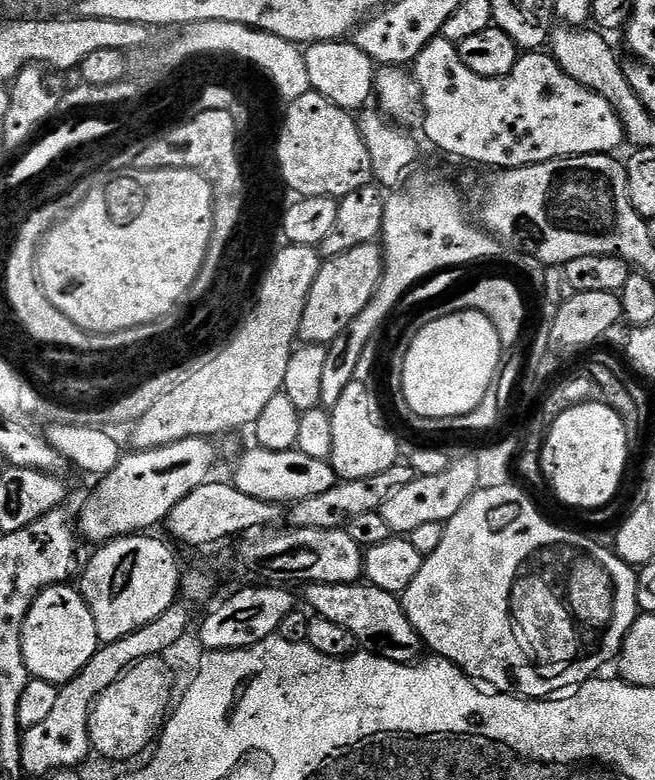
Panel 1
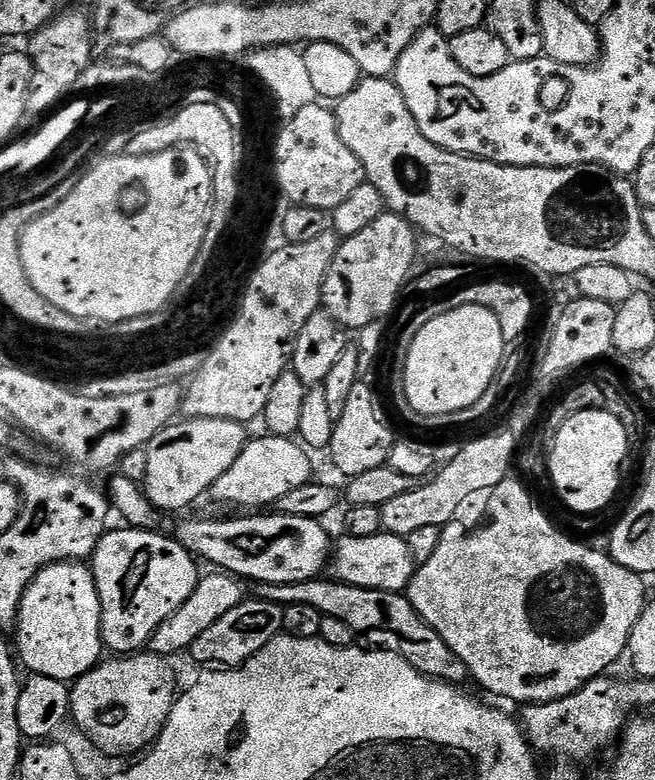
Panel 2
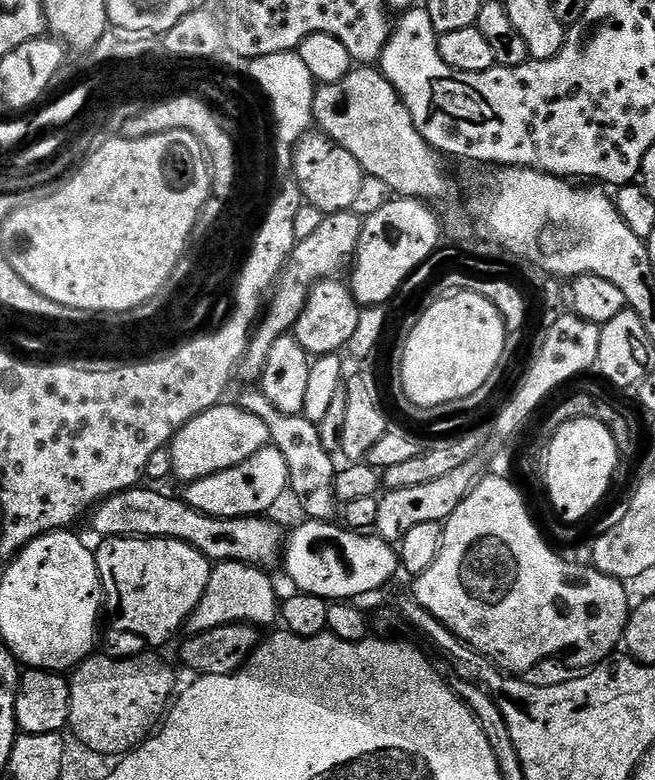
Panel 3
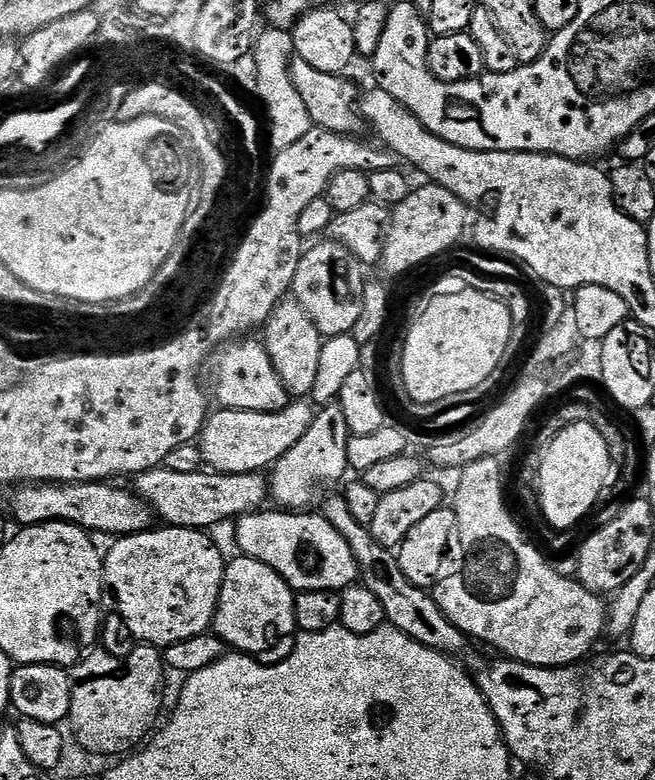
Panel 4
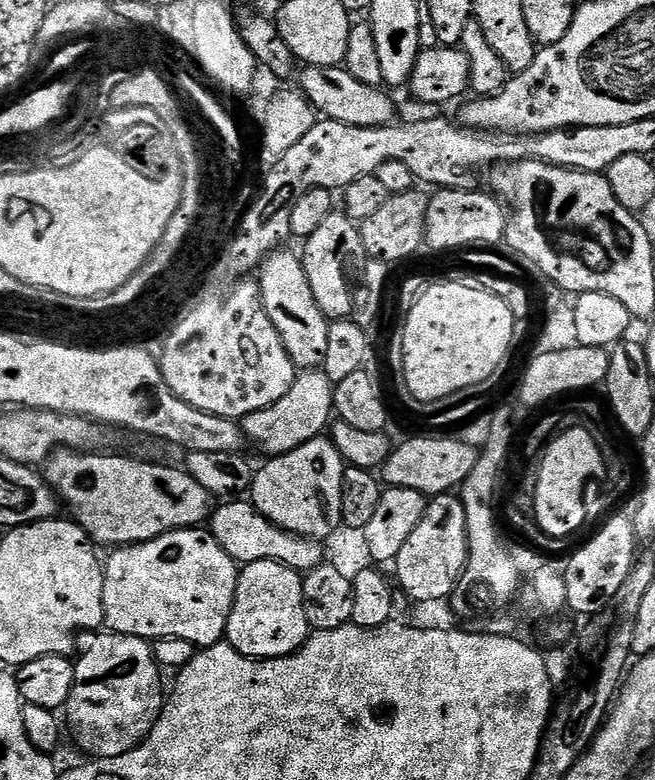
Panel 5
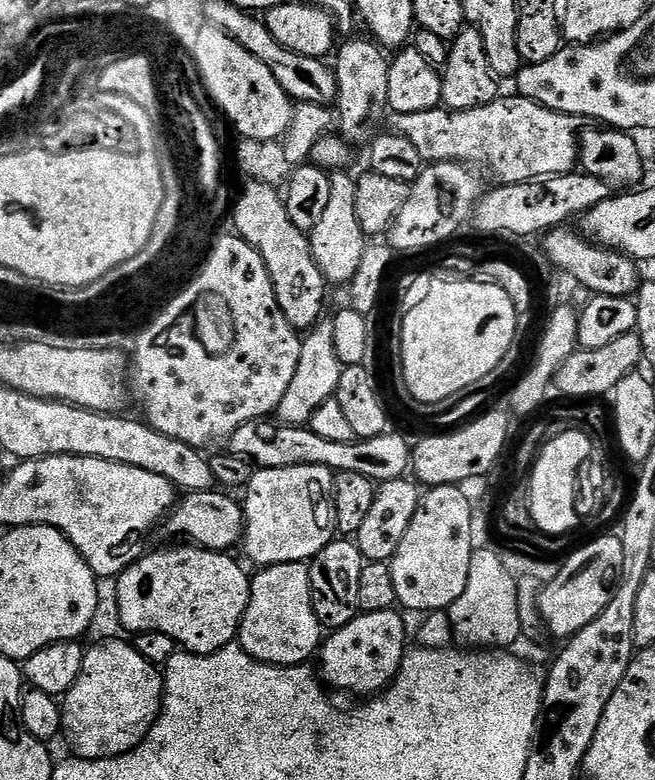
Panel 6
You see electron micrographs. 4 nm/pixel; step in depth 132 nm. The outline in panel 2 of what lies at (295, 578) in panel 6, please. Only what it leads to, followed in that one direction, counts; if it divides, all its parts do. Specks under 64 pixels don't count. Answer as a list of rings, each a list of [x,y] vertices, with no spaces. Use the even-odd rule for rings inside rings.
[[[212,570],[209,576],[208,573],[201,575],[194,594],[190,594],[190,598],[186,598],[186,602],[182,602],[182,606],[178,606],[178,610],[170,614],[170,618],[166,618],[166,622],[162,622],[162,626],[158,626],[158,630],[152,635],[151,651],[157,656],[169,658],[176,658],[179,652],[187,653],[193,642],[202,634],[206,634],[206,630],[210,630],[210,626],[214,626],[218,618],[230,614],[234,606],[244,601],[246,598],[244,587],[245,581],[241,577],[233,576],[231,572]]]

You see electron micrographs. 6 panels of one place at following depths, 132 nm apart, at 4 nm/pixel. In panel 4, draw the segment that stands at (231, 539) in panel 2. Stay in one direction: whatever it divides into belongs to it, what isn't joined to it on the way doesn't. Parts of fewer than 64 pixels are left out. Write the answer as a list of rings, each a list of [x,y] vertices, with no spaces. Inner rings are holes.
[[[97,482],[95,484],[26,484],[11,489],[12,497],[8,500],[8,508],[12,511],[11,519],[17,520],[17,525],[49,524],[55,520],[61,520],[67,524],[73,524],[83,528],[89,534],[105,532],[111,538],[121,536],[133,536],[139,532],[147,532],[153,527],[154,513],[149,504],[136,495],[135,491],[124,488],[115,488],[112,482]]]

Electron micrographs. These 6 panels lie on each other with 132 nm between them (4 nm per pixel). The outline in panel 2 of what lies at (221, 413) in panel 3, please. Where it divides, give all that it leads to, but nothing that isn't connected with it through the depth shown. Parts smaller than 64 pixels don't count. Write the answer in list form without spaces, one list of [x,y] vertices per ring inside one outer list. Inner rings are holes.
[[[180,418],[163,428],[146,446],[146,474],[142,481],[144,493],[150,502],[161,513],[180,512],[188,508],[200,495],[211,493],[214,482],[238,462],[238,454],[242,454],[245,444],[250,439],[249,429],[243,424],[226,418]]]

